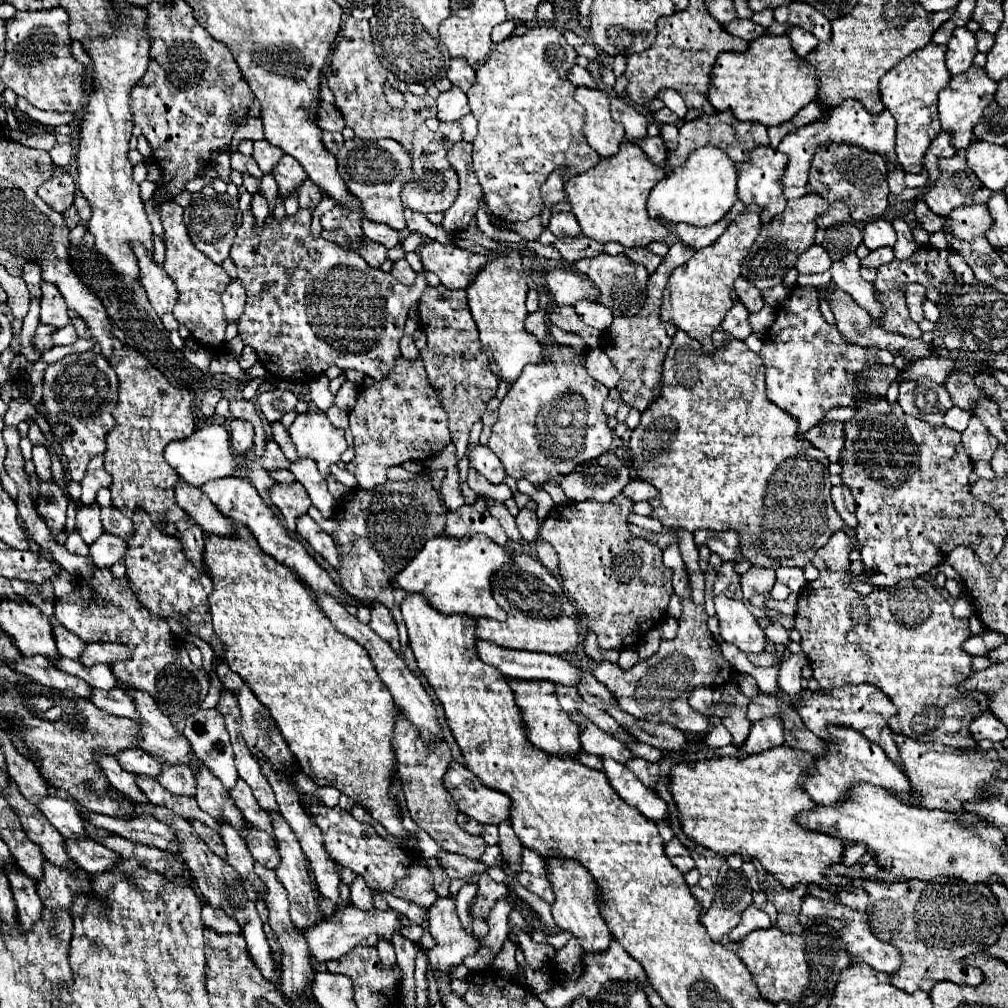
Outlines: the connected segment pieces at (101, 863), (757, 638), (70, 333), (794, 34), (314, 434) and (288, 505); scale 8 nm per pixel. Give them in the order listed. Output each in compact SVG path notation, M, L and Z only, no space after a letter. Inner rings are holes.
M65 839L65 851L81 869L85 869L91 875L105 873L119 861L119 855L115 851L99 845L93 839L87 839L87 841Z
M725 595L715 597L715 611L719 619L719 633L723 641L733 643L745 653L765 651L765 633L757 619L749 613L743 601L729 599Z
M69 324L67 327L63 327L63 329L59 329L59 331L53 333L53 341L55 341L55 345L72 345L77 339L78 335L72 324Z
M789 27L787 37L791 39L791 47L799 57L805 57L809 51L817 47L817 39L811 33L805 33L801 27Z
M323 411L299 413L289 427L291 441L295 443L299 457L313 457L323 477L329 477L329 465L339 461L347 449L345 431L335 427Z
M275 483L271 487L271 501L277 505L277 509L281 511L285 525L289 531L295 531L295 521L299 515L305 515L311 501L309 495L305 493L301 483Z

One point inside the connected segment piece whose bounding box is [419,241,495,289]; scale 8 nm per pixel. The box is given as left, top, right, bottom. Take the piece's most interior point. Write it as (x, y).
(455, 267)

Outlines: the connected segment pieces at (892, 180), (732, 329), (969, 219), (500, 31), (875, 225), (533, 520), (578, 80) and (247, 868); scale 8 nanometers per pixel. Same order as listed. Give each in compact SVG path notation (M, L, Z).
M887 161L887 169L889 169L889 187L891 187L891 191L901 193L905 189L905 183L903 183L905 171L899 169L893 161Z
M737 301L731 311L725 315L723 323L721 323L721 331L733 335L735 339L745 339L751 335L751 327L749 327L749 313L745 313L745 309L741 309L741 303Z
M985 205L957 207L945 217L943 233L951 233L961 241L971 241L977 235L983 235L989 229L989 211Z
M507 20L495 27L493 29L493 33L491 33L491 39L493 39L493 43L499 43L499 41L503 41L503 39L507 39L510 37L515 29L515 24L513 21Z
M875 219L871 223L865 225L863 229L863 243L867 245L867 249L879 249L879 247L891 247L895 241L895 229L891 225L891 221L887 219Z
M523 507L523 509L517 513L515 521L517 521L517 527L519 527L519 531L521 531L523 541L529 541L529 543L535 541L537 533L539 533L539 519L537 519L535 511L529 511L527 507Z
M573 65L573 67L569 69L567 77L569 77L569 81L571 81L575 87L579 87L579 85L583 85L583 87L595 87L593 77L589 75L589 71L583 69L583 67L579 67L579 65Z
M219 821L221 823L221 839L225 843L225 851L227 851L227 865L231 865L241 877L245 877L247 881L253 881L253 887L257 889L257 895L261 897L261 893L265 893L265 889L261 889L261 881L257 881L255 873L253 873L253 857L243 841L243 837L225 821Z

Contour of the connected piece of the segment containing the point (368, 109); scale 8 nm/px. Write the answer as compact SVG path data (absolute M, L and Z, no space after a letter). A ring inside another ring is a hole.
M347 17L343 37L339 45L333 51L333 57L329 65L325 67L327 85L335 95L335 107L345 117L347 127L355 131L357 137L363 139L375 139L375 137L387 137L401 143L407 153L411 155L411 167L413 167L413 181L405 183L401 189L401 201L403 207L419 211L419 213L443 213L453 205L459 193L459 179L451 163L447 161L447 151L463 141L463 127L455 123L441 123L439 131L433 133L427 129L425 121L429 117L437 117L437 103L429 95L417 97L407 89L407 83L401 83L395 75L389 75L389 71L381 65L379 57L373 51L373 39L369 33L369 21L357 21L353 17ZM385 83L391 87L397 87L405 95L405 107L401 111L395 111L385 95Z

